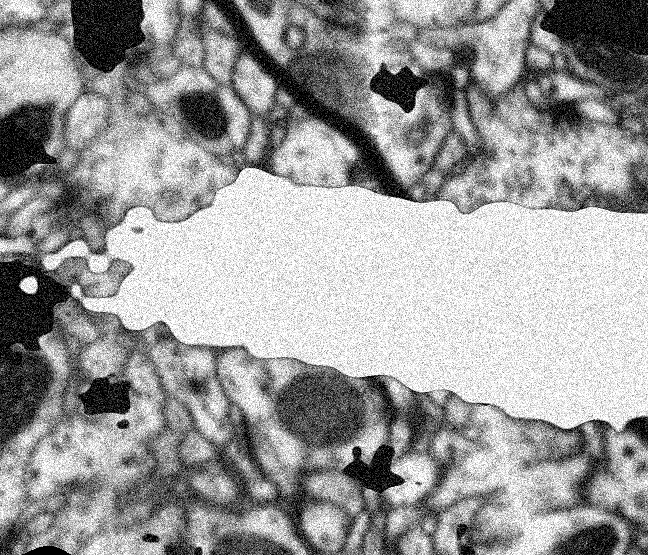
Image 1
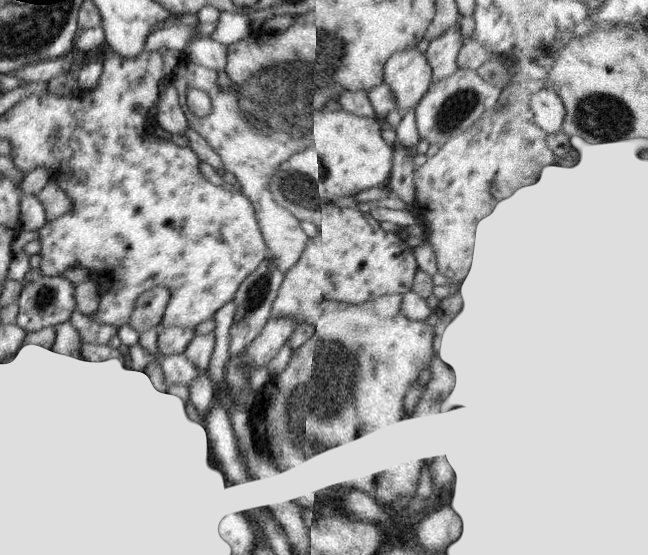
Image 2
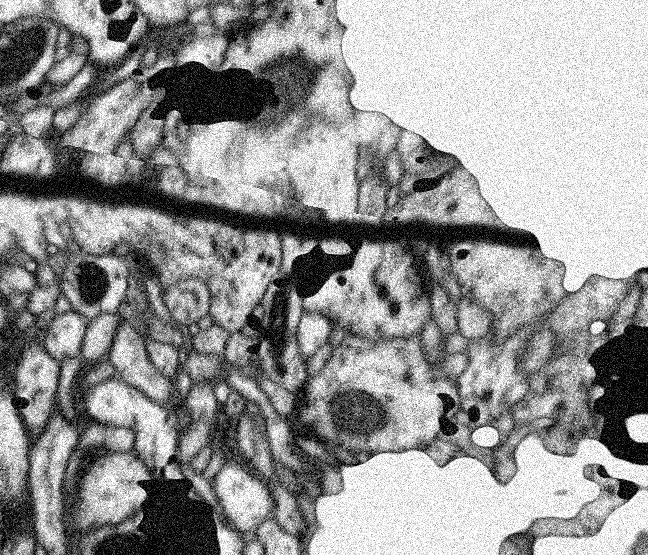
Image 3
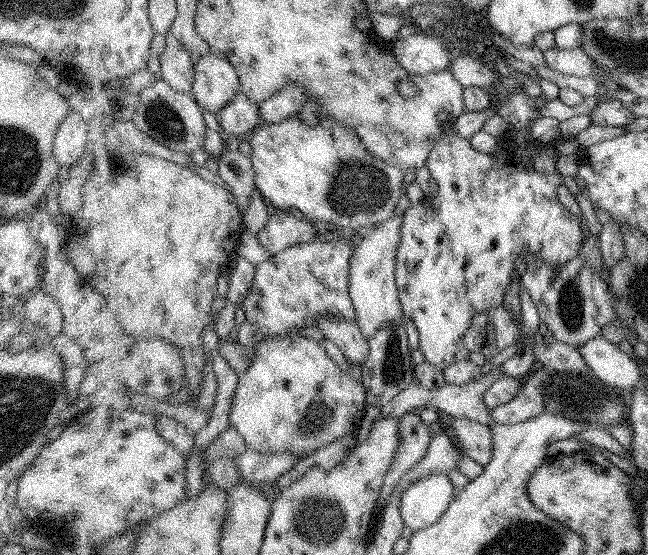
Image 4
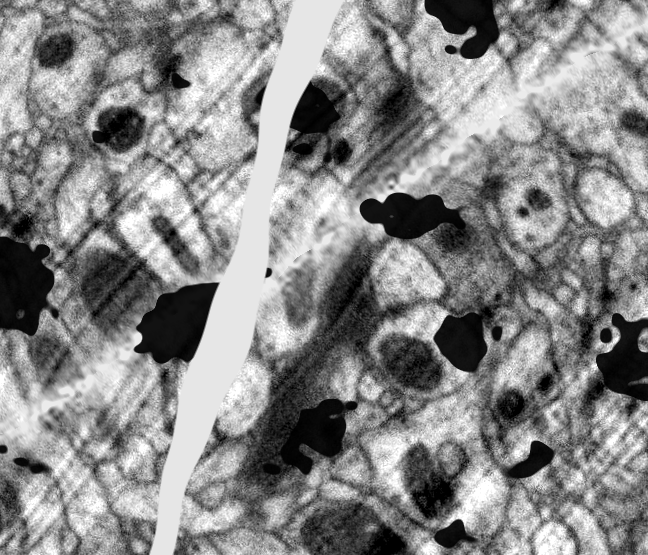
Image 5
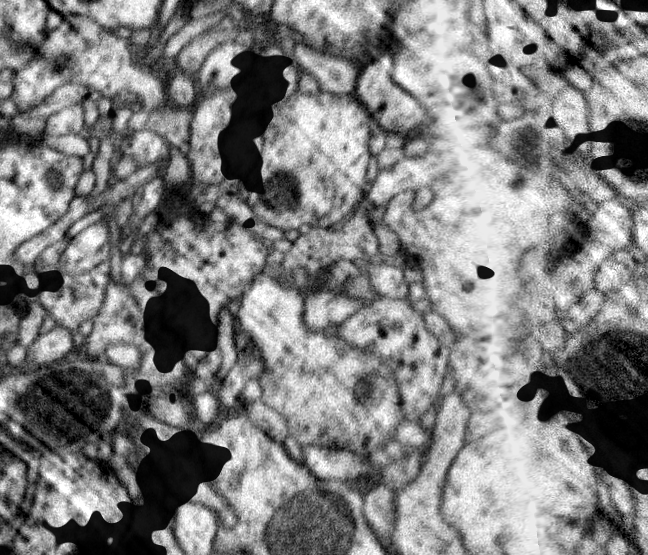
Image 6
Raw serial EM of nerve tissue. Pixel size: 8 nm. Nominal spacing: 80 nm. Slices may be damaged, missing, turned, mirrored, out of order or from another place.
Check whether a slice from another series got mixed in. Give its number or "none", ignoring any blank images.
5

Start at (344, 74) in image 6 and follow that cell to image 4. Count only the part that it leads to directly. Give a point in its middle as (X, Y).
(285, 103)

